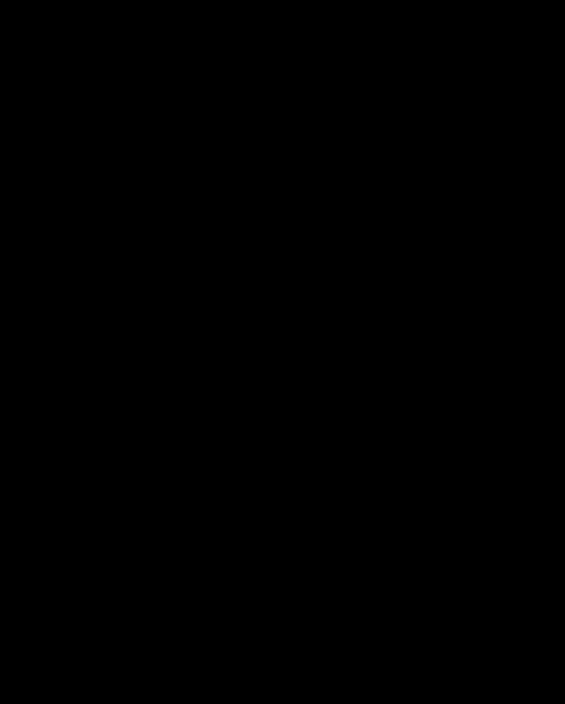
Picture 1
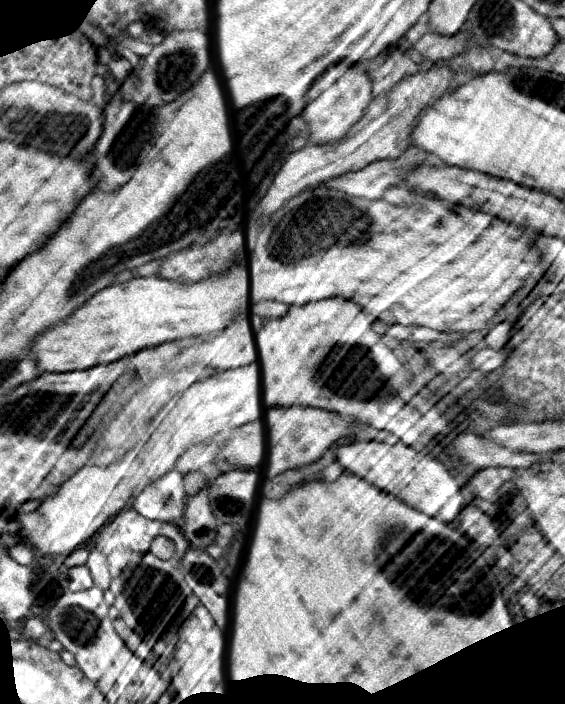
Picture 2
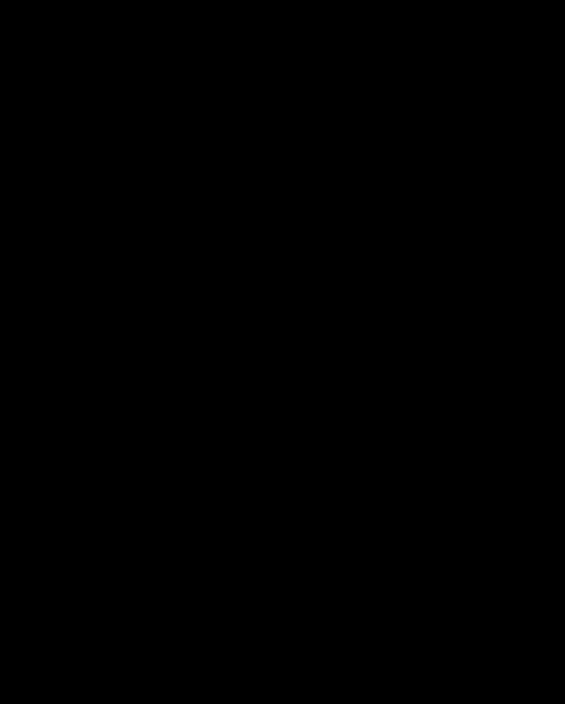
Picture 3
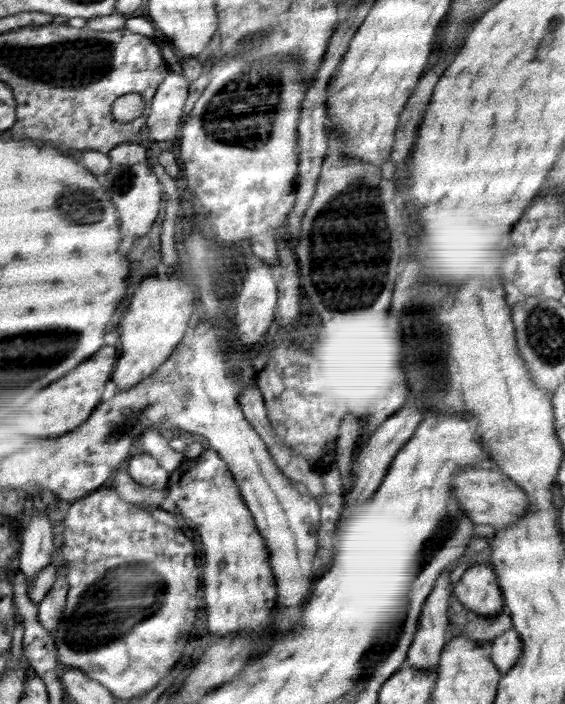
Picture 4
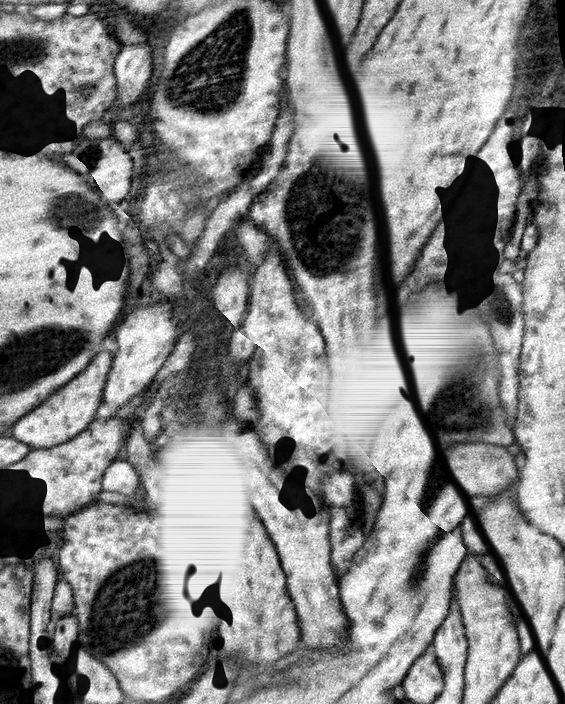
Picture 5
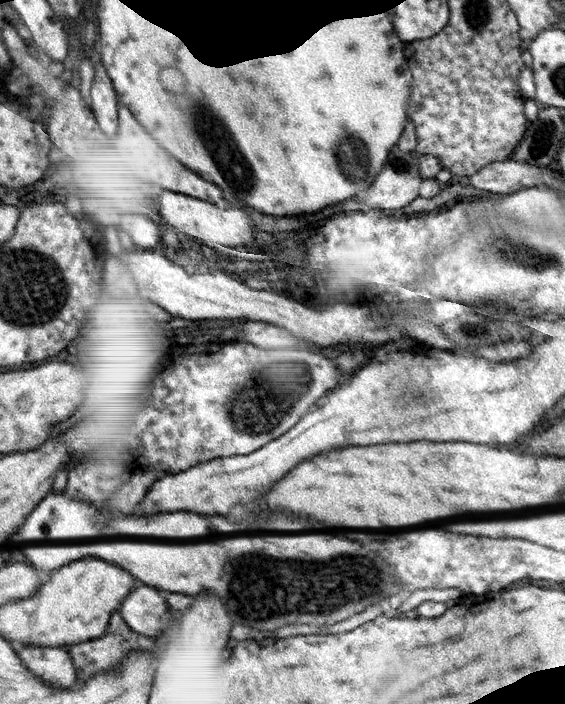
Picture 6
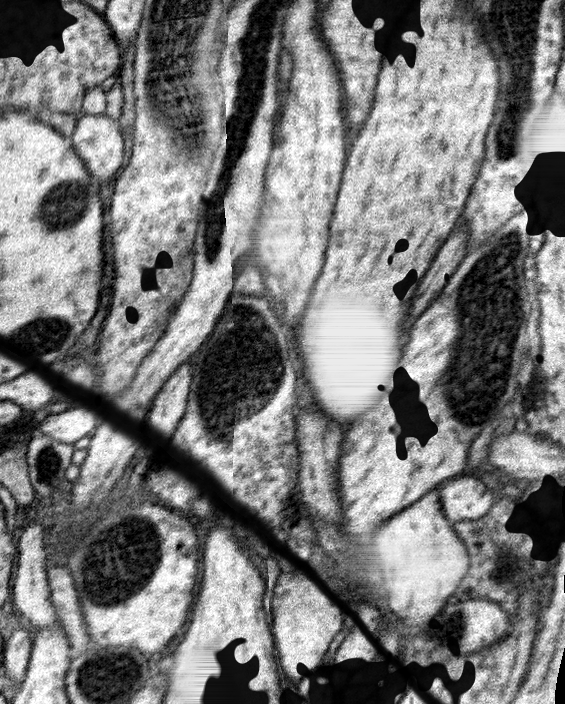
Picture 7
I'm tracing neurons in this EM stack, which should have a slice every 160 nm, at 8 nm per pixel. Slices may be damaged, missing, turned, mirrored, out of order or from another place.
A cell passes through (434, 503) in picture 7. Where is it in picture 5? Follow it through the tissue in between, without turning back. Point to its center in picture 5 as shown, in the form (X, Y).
(494, 654)

